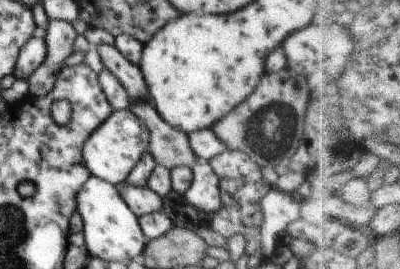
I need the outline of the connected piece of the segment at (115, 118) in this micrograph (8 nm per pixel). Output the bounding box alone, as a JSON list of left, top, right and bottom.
[82,107,150,187]

